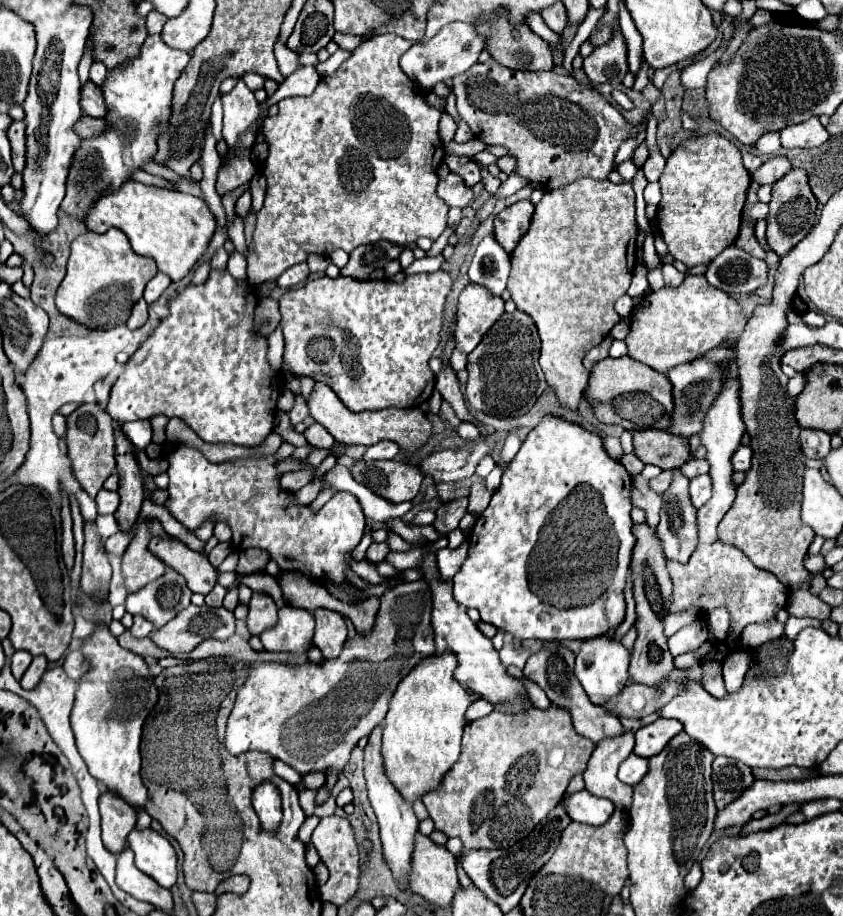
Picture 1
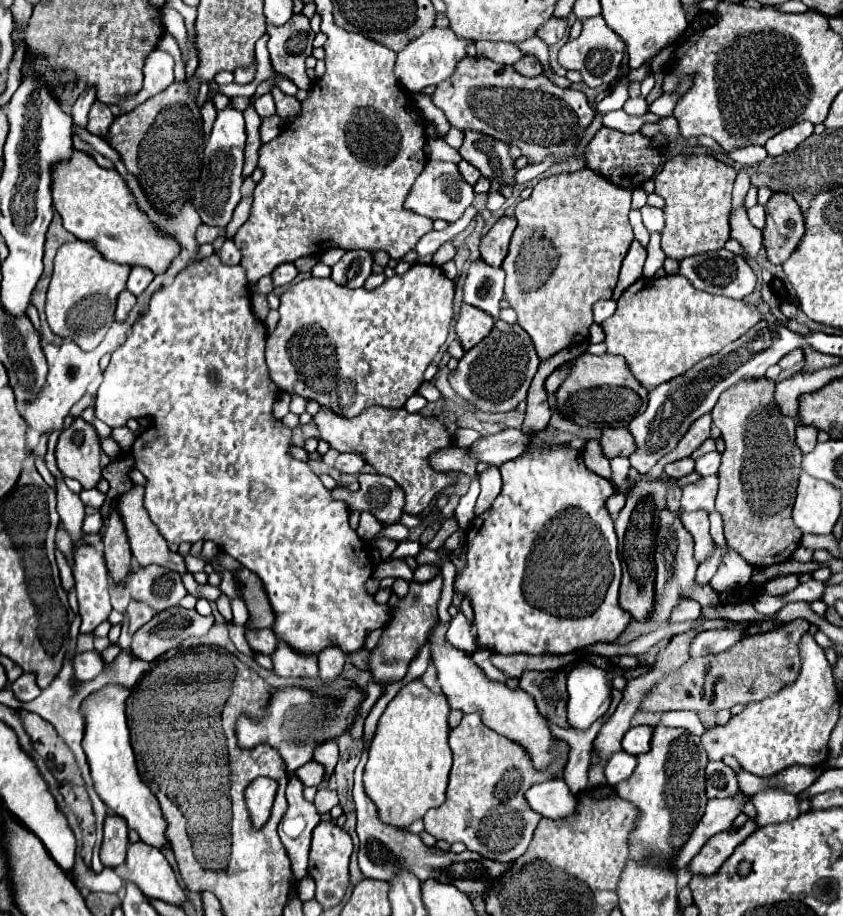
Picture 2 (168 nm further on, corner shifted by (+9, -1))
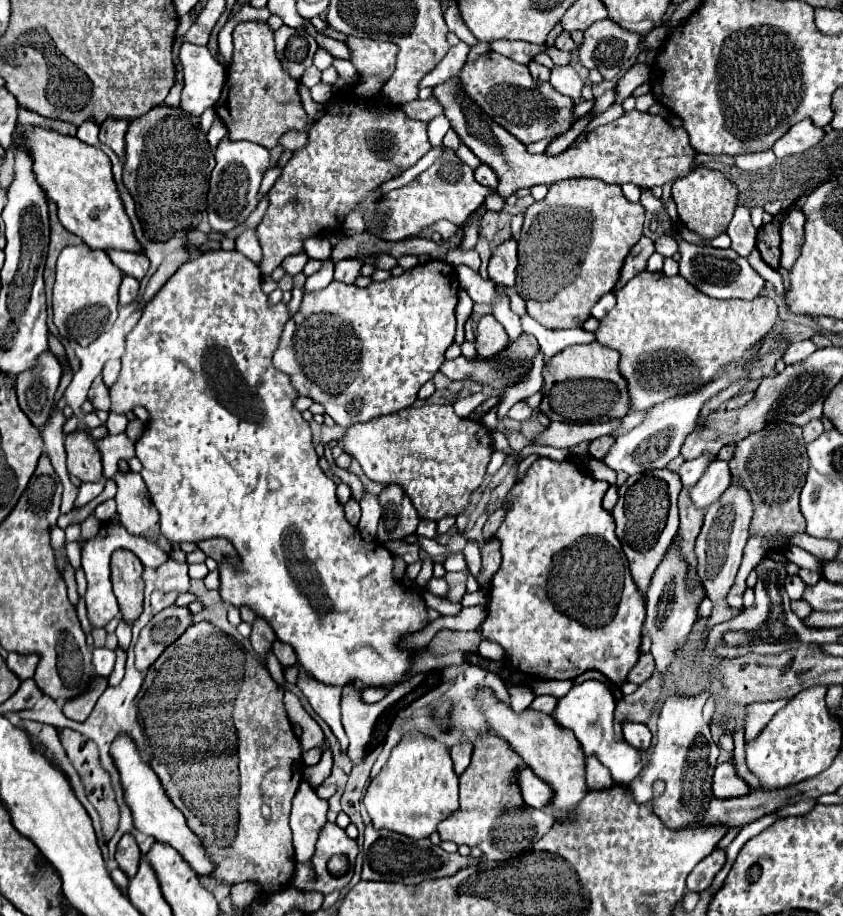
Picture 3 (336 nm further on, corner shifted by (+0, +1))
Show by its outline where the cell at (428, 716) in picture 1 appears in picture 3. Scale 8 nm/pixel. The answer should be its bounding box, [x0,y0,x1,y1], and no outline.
[364,735,458,839]

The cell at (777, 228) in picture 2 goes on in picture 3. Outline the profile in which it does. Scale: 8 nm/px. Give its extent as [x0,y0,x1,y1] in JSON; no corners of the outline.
[782,209,804,269]

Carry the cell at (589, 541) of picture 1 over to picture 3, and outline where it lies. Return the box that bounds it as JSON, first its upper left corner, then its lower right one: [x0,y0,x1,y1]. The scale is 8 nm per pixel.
[482,457,646,687]

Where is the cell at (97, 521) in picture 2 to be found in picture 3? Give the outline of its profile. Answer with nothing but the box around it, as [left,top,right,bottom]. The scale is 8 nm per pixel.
[66,543,81,571]

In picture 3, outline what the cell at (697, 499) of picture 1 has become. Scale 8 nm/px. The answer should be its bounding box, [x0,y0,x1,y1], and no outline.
[690,459,730,509]

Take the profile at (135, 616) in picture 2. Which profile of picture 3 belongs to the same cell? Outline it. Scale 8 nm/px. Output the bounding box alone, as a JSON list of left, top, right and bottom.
[152,591,180,613]

